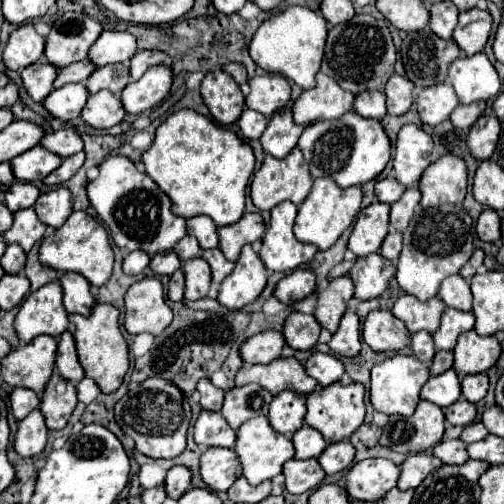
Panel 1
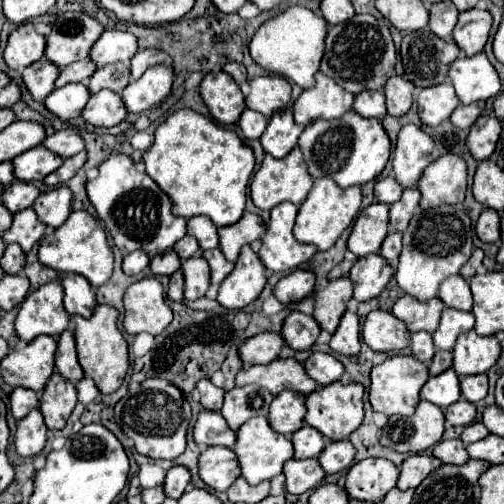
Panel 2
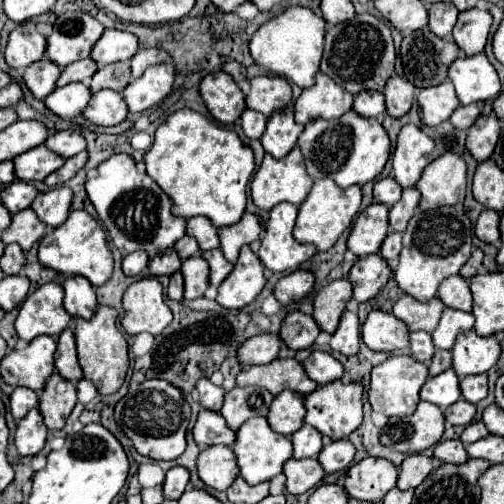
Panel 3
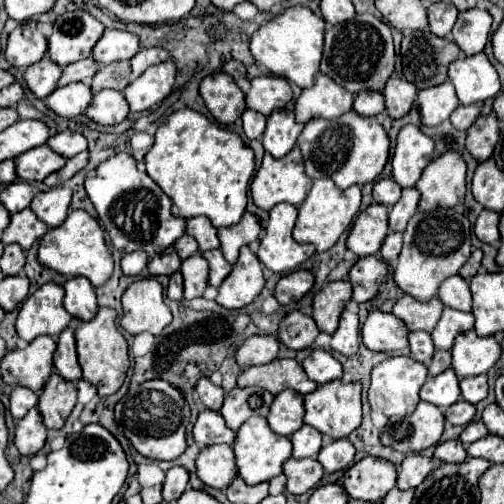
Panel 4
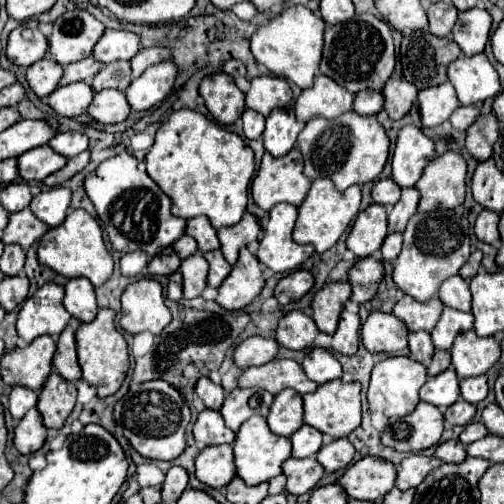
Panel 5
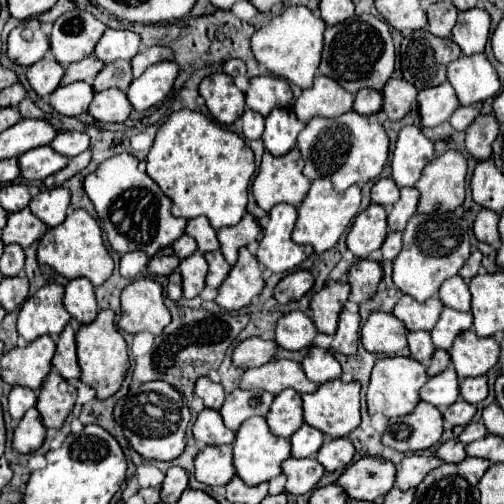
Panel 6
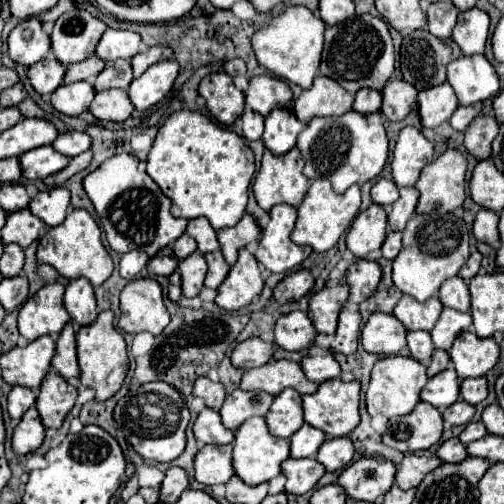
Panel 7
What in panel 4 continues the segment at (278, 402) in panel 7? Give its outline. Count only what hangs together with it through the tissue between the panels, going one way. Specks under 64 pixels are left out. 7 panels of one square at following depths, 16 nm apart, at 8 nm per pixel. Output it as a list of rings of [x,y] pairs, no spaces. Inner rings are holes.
[[[284,390],[280,392],[268,414],[268,424],[276,434],[282,436],[292,436],[298,428],[302,428],[302,418],[304,418],[304,398],[298,392]]]

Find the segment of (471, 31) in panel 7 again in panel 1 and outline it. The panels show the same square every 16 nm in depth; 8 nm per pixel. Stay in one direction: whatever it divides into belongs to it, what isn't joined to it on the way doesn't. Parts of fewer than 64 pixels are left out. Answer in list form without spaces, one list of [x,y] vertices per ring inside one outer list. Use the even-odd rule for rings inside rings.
[[[472,8],[472,10],[460,12],[458,26],[454,30],[454,40],[468,56],[472,56],[476,52],[482,52],[484,44],[488,42],[490,30],[492,30],[490,12]]]

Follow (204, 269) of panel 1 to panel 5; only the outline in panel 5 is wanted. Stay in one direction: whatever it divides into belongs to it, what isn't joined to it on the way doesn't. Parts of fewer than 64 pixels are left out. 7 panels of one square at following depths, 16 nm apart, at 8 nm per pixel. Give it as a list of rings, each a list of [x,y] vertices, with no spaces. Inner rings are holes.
[[[198,252],[196,256],[190,256],[188,260],[182,260],[180,272],[184,276],[184,298],[196,298],[206,288],[206,276],[208,276],[208,262]]]

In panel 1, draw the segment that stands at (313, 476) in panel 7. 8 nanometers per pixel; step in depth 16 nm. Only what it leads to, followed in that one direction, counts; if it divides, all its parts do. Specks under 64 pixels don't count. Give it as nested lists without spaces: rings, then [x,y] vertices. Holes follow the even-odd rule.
[[[310,458],[310,460],[288,460],[284,464],[284,472],[286,476],[286,490],[290,494],[302,494],[308,490],[314,490],[320,486],[320,482],[324,480],[324,470],[320,468],[318,460]]]

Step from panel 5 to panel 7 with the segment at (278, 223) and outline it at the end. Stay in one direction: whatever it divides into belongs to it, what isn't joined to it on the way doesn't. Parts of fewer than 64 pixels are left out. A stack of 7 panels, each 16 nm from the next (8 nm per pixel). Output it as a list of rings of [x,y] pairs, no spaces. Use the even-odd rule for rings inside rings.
[[[276,204],[270,210],[270,222],[262,232],[256,260],[270,272],[288,272],[300,266],[312,252],[308,246],[298,246],[290,240],[296,222],[296,208],[290,204]]]

